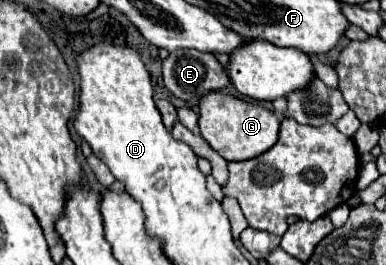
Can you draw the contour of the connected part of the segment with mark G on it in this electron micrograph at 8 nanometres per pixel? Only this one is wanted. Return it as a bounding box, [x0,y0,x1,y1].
[200,92,280,162]

